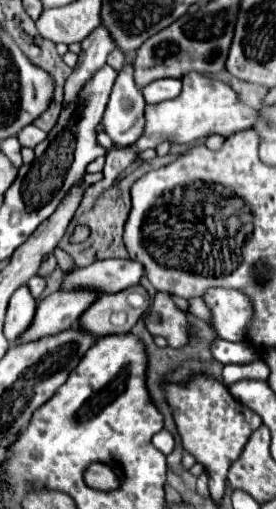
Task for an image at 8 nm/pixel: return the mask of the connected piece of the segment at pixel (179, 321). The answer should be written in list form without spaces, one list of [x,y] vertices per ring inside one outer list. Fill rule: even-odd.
[[[156,293],[156,301],[144,321],[146,329],[152,335],[162,335],[170,347],[182,347],[188,343],[186,315],[174,305],[168,293]]]

